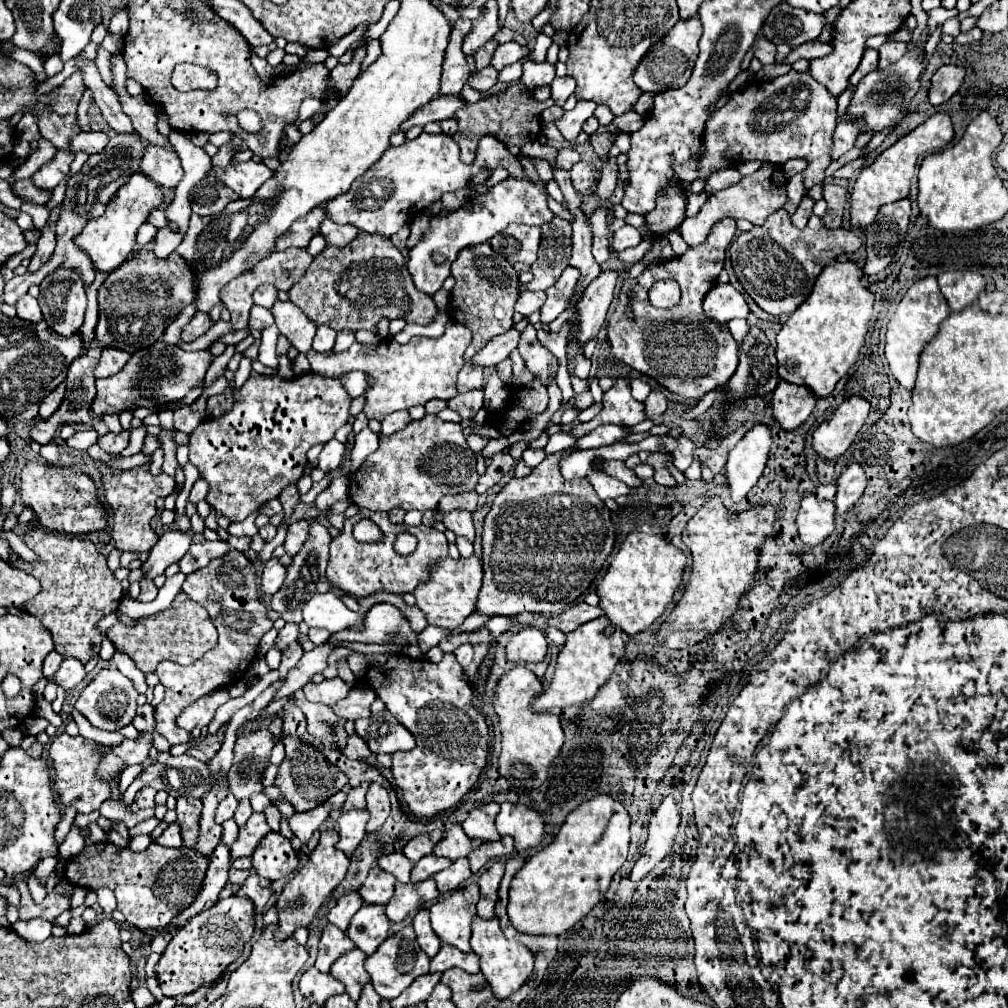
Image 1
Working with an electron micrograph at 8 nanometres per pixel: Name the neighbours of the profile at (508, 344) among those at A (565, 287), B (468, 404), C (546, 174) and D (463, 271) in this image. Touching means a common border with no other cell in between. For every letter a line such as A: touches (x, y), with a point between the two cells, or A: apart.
A: apart
B: apart
C: apart
D: touches (487, 342)

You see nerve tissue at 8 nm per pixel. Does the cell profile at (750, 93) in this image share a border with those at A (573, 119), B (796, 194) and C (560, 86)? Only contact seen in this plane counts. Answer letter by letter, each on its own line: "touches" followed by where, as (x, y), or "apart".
A: apart
B: touches (803, 182)
C: apart

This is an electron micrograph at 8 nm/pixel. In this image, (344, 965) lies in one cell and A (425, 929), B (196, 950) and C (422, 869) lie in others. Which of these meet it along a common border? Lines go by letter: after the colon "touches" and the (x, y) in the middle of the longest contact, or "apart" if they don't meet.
A: apart
B: apart
C: apart

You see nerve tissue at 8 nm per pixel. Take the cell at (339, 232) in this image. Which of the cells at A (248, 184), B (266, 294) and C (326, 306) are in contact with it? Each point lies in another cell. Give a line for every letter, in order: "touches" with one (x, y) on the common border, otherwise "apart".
A: apart
B: apart
C: touches (346, 245)

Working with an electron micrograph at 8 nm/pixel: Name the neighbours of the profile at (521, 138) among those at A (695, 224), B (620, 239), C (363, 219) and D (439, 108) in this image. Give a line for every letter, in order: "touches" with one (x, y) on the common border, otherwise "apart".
A: apart
B: apart
C: touches (493, 137)
D: touches (459, 109)

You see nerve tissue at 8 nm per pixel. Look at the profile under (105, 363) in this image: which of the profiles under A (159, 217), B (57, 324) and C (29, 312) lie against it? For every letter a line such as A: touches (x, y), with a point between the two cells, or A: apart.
A: apart
B: apart
C: apart

